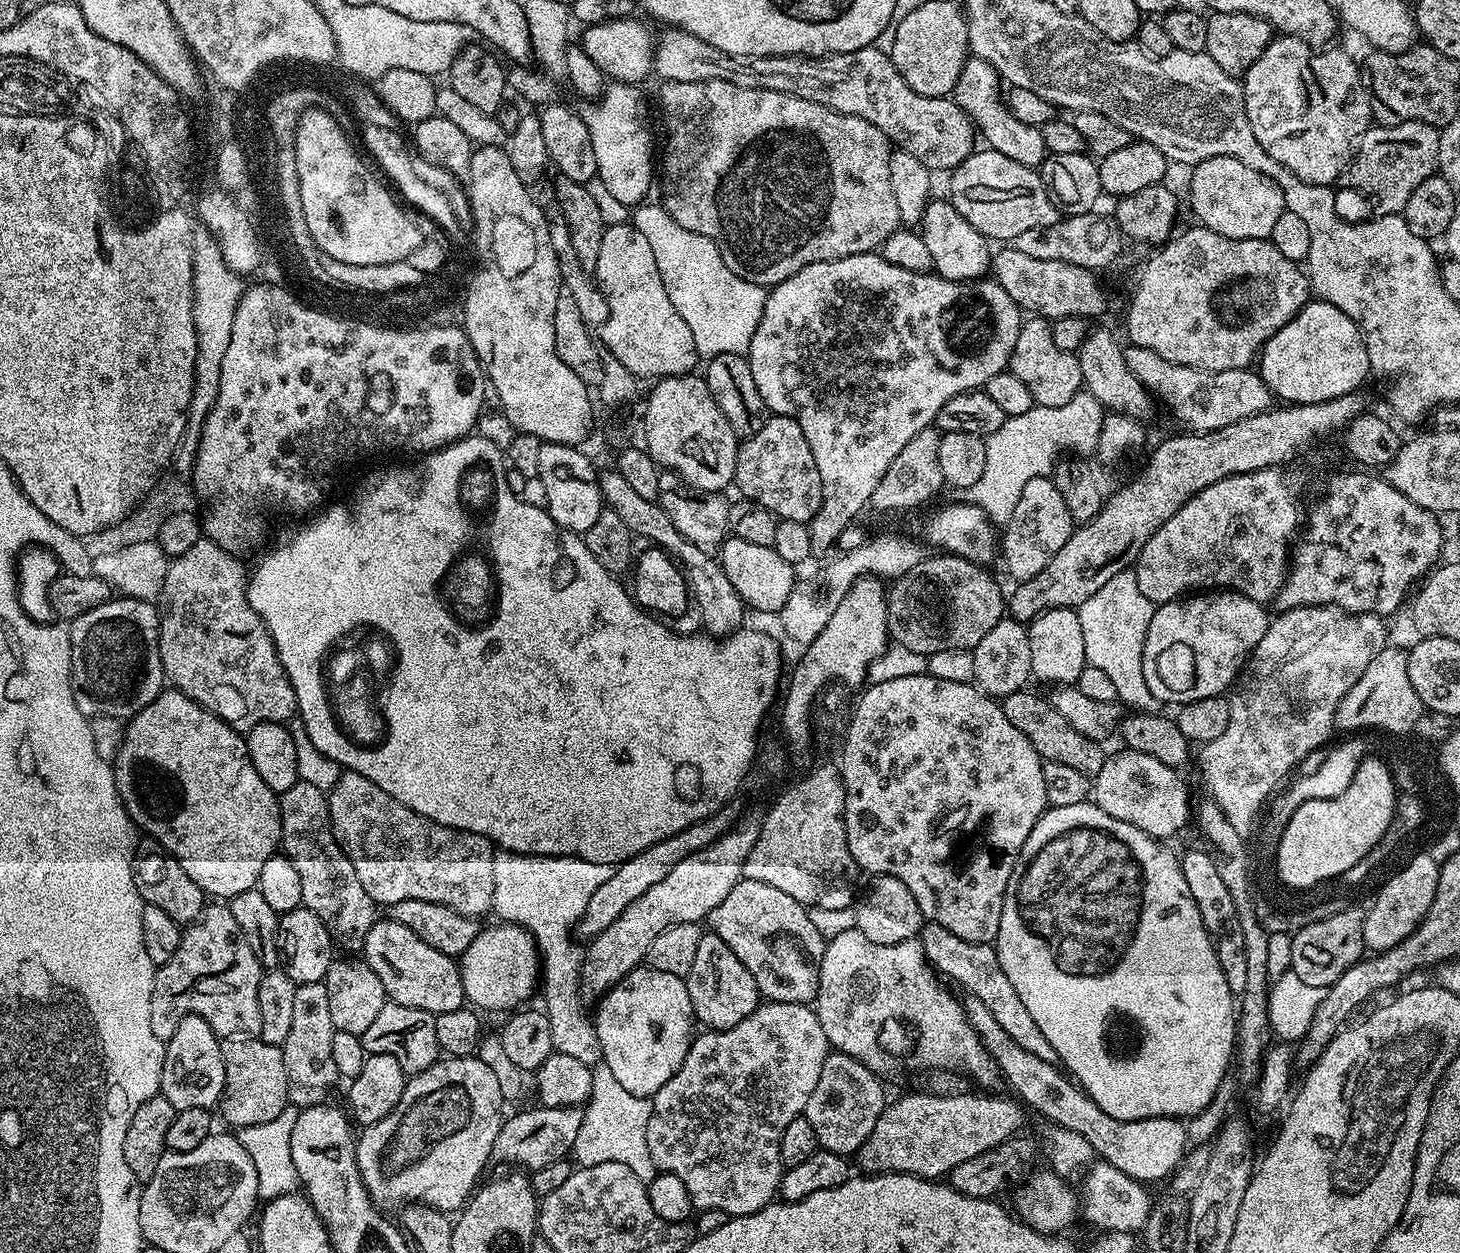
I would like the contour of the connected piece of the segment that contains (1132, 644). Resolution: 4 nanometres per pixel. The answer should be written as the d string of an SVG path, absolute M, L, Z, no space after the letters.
M1129 570L1122 574L1114 574L1114 578L1110 578L1110 582L1106 582L1106 586L1102 586L1102 590L1098 590L1098 594L1094 594L1091 598L1086 598L1086 602L1082 602L1079 606L1080 621L1082 622L1082 646L1084 647L1084 659L1090 666L1098 666L1098 670L1103 670L1112 680L1113 685L1118 689L1118 701L1121 705L1127 706L1136 712L1156 712L1158 701L1154 698L1154 694L1150 694L1150 686L1146 686L1146 674L1142 674L1142 650L1144 649L1144 639L1146 638L1146 630L1150 630L1150 618L1155 614L1157 605L1150 602L1150 598L1146 598L1146 594L1142 594L1142 590L1138 590L1138 578L1135 571Z

